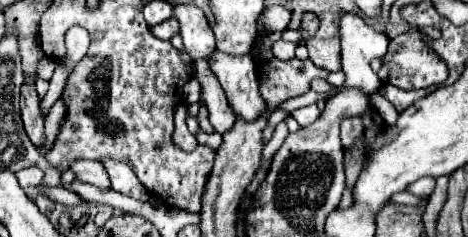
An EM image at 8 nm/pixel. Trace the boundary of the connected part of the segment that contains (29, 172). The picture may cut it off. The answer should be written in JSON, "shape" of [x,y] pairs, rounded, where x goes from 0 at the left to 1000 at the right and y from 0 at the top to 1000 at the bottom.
{"shape":[[[53,709],[34,730],[41,781],[56,797],[60,789],[79,789],[90,772],[92,726],[83,709]]]}

